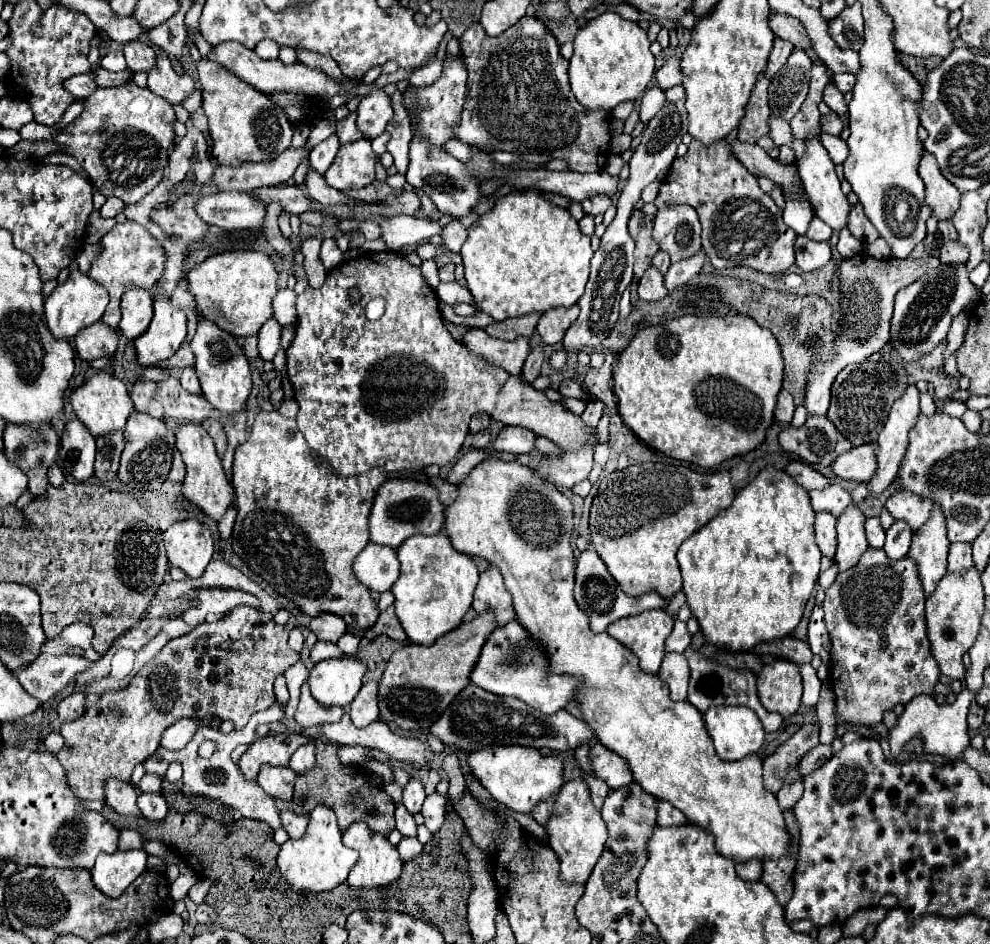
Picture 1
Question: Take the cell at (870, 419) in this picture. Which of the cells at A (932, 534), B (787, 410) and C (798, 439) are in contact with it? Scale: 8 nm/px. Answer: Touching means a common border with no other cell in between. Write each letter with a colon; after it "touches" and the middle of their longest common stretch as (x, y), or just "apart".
A: apart
B: apart
C: touches (838, 430)

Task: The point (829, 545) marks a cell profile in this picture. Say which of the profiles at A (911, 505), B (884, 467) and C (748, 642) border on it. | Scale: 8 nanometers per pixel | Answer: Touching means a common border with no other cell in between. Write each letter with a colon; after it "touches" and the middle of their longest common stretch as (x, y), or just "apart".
A: apart
B: apart
C: touches (814, 535)

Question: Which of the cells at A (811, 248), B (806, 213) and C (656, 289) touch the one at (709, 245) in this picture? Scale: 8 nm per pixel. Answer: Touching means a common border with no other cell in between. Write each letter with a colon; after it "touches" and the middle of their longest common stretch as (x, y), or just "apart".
A: touches (794, 250)
B: touches (787, 224)
C: apart

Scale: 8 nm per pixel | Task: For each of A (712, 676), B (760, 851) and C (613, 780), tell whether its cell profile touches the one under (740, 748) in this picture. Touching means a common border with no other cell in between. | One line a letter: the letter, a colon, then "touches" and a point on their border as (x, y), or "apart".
A: touches (745, 706)
B: touches (714, 748)
C: apart

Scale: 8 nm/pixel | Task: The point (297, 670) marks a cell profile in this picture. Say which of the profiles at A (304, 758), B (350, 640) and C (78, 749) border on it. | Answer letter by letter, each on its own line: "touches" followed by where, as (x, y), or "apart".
A: apart
B: apart
C: touches (289, 665)

